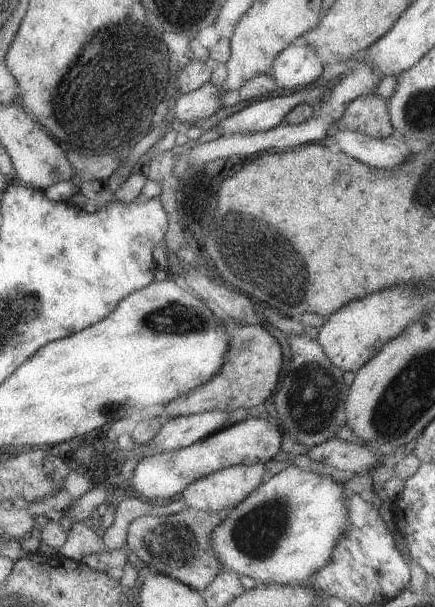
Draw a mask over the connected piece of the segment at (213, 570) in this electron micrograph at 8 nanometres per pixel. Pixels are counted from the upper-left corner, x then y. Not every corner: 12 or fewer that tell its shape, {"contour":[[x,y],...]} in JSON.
{"contour":[[188,506],[128,524],[137,564],[201,591],[220,566],[227,517]]}

